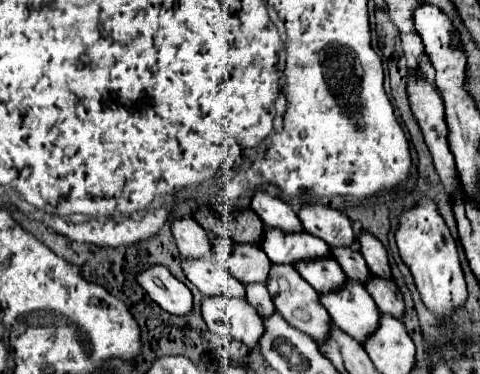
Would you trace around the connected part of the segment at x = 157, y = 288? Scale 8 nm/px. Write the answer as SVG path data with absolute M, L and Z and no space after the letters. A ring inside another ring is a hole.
M154 266L138 274L138 282L154 298L154 302L170 314L188 316L192 312L192 294L190 290L176 280L168 268Z

